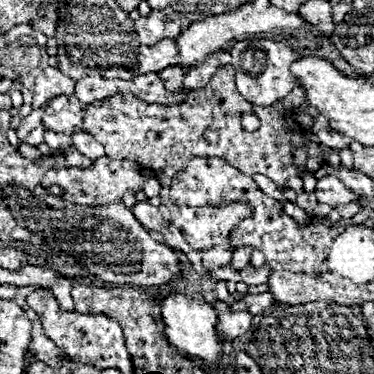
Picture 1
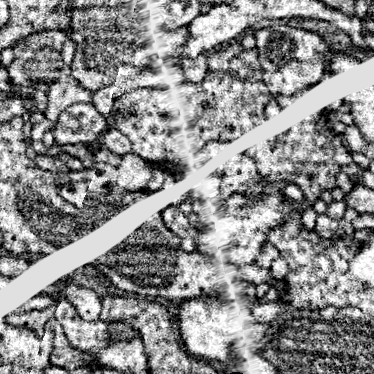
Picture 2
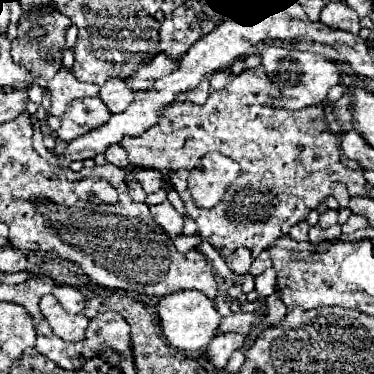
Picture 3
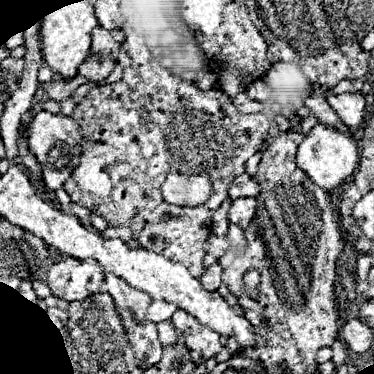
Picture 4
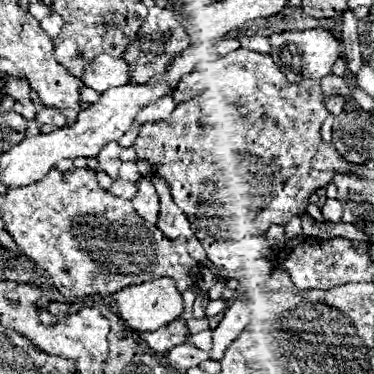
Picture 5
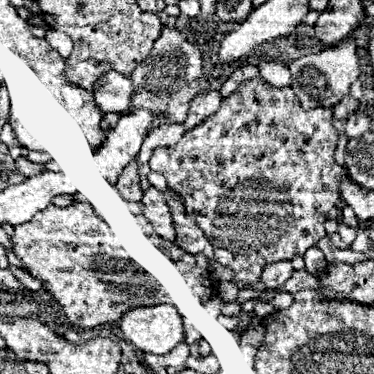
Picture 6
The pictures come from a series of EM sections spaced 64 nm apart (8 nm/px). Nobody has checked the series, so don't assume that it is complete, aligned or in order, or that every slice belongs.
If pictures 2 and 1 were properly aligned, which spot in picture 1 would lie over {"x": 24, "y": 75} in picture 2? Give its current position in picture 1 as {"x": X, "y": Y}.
{"x": 5, "y": 68}

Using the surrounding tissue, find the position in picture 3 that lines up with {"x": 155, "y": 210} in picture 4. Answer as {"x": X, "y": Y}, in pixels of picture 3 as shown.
{"x": 204, "y": 137}

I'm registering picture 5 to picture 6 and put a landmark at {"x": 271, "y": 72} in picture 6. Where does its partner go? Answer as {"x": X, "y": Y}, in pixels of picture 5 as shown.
{"x": 255, "y": 47}

